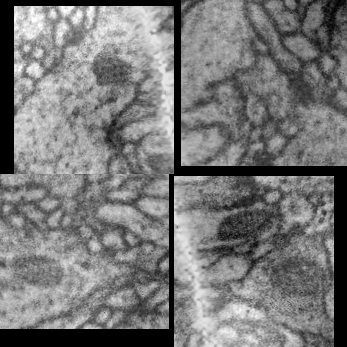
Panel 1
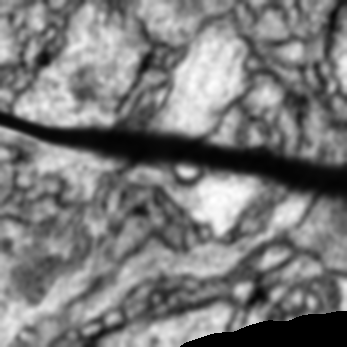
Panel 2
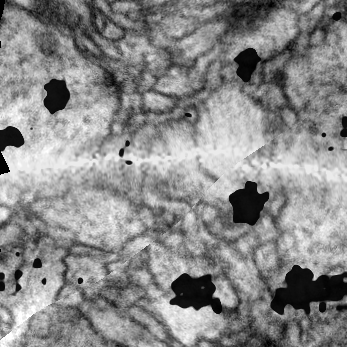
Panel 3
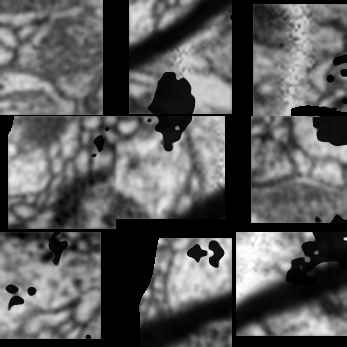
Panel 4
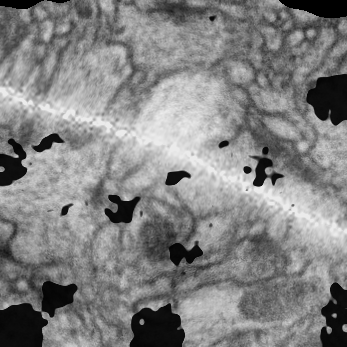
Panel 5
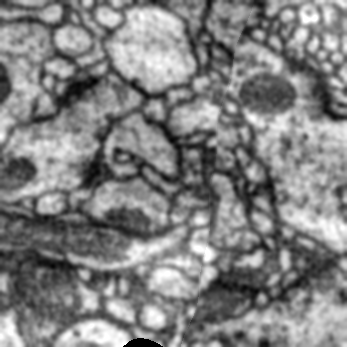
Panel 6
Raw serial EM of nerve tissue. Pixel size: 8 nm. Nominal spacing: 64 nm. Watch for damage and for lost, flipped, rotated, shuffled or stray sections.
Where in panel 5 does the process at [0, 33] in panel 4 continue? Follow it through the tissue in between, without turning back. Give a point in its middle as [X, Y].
[272, 339]

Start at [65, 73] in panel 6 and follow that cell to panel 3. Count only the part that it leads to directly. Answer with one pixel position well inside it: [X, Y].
[155, 101]

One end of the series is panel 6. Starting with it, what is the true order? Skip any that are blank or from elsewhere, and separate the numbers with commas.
6, 4, 5, 1, 2, 3

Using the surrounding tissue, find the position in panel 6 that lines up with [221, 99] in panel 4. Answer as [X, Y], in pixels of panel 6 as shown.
[167, 242]

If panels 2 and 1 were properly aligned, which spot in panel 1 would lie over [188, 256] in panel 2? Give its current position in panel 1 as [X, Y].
[159, 274]

